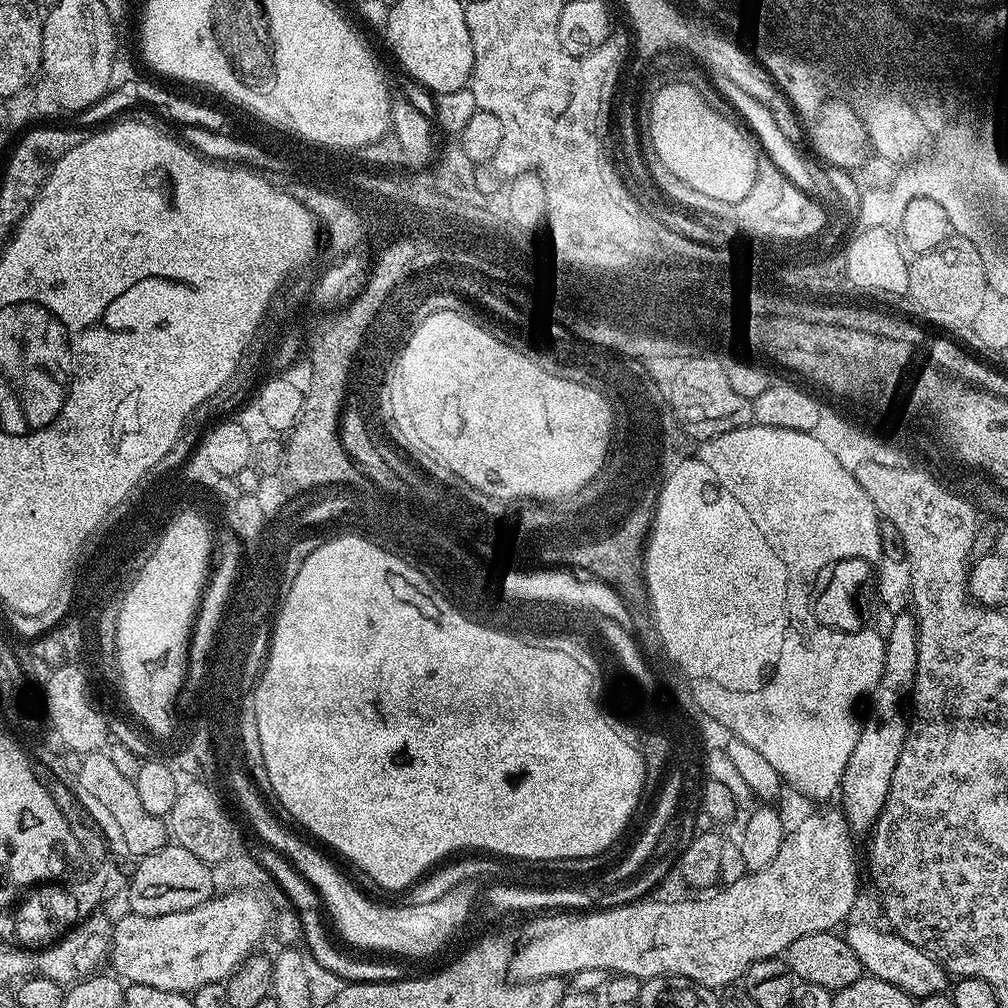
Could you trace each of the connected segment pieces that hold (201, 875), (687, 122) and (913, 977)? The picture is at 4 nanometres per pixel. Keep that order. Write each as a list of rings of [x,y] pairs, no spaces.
[[[169,842],[154,854],[143,857],[132,872],[132,881],[128,884],[128,904],[138,916],[161,916],[194,910],[202,906],[214,895],[212,869],[204,864],[190,850],[175,842]]]
[[[686,84],[668,85],[655,92],[651,99],[652,109],[648,112],[646,136],[647,139],[654,142],[654,150],[658,150],[658,158],[662,158],[662,162],[674,174],[674,178],[682,178],[682,182],[694,186],[694,190],[698,190],[698,194],[718,198],[721,205],[724,206],[727,204],[735,206],[742,198],[746,198],[750,186],[754,186],[757,149],[754,147],[753,141],[746,135],[745,129],[739,123],[712,110],[701,98],[699,92]]]
[[[868,922],[851,924],[845,927],[845,940],[869,975],[898,986],[900,990],[916,1000],[941,995],[947,991],[950,984],[949,973],[934,957],[926,954],[920,947],[906,942],[891,930],[884,928],[879,930],[878,927]]]

